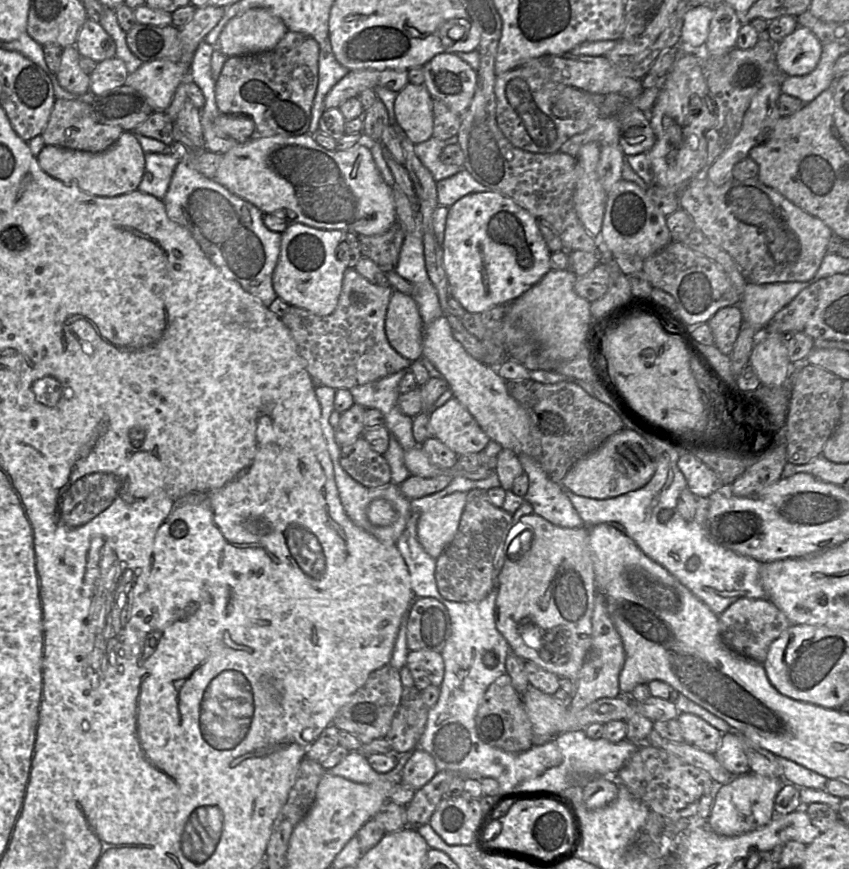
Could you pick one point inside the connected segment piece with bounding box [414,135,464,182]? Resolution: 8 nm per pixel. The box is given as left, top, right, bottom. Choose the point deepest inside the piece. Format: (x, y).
(429, 152)

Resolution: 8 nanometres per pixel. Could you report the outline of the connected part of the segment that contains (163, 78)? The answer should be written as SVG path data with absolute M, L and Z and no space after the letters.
M159 59L143 62L133 73L128 75L125 84L141 92L154 111L166 112L179 85L185 80L185 68L179 62Z

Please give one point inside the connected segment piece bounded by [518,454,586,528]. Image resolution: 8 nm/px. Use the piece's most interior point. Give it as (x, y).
(547, 497)

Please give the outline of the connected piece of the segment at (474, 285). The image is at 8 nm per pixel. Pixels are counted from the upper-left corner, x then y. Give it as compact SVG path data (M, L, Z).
M493 191L468 194L449 208L442 248L450 294L469 313L483 313L497 305L509 305L552 269L552 252L539 230L537 219L513 199Z

